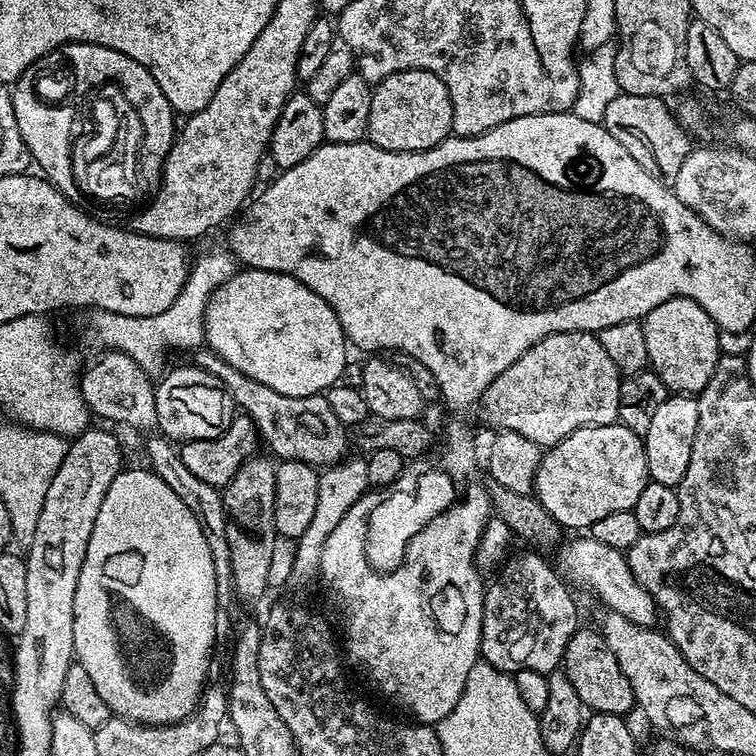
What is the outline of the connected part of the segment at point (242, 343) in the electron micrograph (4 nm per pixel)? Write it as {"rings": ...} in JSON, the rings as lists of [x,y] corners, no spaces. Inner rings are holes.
{"rings":[[[250,267],[237,271],[235,276],[230,277],[215,291],[207,306],[207,314],[204,319],[204,339],[207,347],[216,352],[218,358],[222,358],[230,366],[234,366],[234,370],[242,370],[242,374],[246,374],[246,378],[254,378],[258,382],[262,382],[262,386],[270,386],[270,390],[278,390],[278,394],[287,396],[318,396],[327,393],[333,384],[341,383],[343,376],[340,375],[343,374],[344,367],[348,364],[348,352],[350,353],[350,345],[344,337],[342,322],[338,322],[338,314],[334,314],[334,310],[330,310],[328,303],[323,298],[318,298],[318,294],[314,294],[314,290],[310,290],[310,286],[302,286],[302,282],[298,282],[298,278],[290,278],[286,274]]]}

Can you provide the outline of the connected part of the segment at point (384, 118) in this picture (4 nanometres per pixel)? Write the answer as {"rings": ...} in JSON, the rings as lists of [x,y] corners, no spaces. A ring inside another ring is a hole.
{"rings":[[[426,70],[390,74],[372,89],[367,139],[382,150],[425,152],[447,140],[452,132],[452,103],[448,88]]]}

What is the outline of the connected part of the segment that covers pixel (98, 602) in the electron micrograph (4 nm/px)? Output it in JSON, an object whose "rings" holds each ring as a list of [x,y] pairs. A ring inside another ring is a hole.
{"rings":[[[140,468],[120,471],[94,522],[94,534],[90,534],[90,546],[86,546],[86,562],[82,562],[82,574],[78,574],[78,590],[74,590],[74,660],[85,667],[86,674],[90,674],[109,713],[133,720],[135,724],[173,724],[185,720],[199,704],[210,680],[208,667],[212,664],[212,647],[216,644],[216,612],[214,558],[210,558],[210,546],[206,546],[206,534],[202,534],[202,526],[198,526],[198,518],[186,510],[186,502],[182,502],[182,498],[178,498],[178,494],[174,494],[174,490],[170,490],[155,472],[143,472]]]}

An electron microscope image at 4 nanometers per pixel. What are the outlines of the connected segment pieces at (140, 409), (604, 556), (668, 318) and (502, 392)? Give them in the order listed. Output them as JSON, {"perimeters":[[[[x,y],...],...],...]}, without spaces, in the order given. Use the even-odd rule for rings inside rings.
{"perimeters":[[[[115,350],[103,353],[88,369],[83,369],[79,377],[80,393],[93,417],[113,420],[116,424],[125,424],[128,428],[137,428],[140,432],[153,431],[156,428],[156,384],[153,377],[147,376],[126,354]]],[[[590,534],[577,536],[580,536],[577,540],[570,541],[568,545],[565,543],[559,549],[560,556],[564,559],[564,568],[568,571],[567,579],[572,584],[574,582],[589,588],[605,604],[603,607],[607,611],[622,614],[622,618],[630,618],[630,622],[634,622],[639,628],[653,627],[658,620],[656,603],[652,595],[637,582],[632,571],[628,569],[627,555],[614,546],[606,546],[606,542],[598,542]]],[[[675,296],[662,306],[654,306],[642,318],[646,334],[646,354],[651,371],[662,378],[672,394],[698,394],[710,382],[714,366],[721,358],[719,336],[721,331],[716,323],[694,302],[685,296]]],[[[555,332],[530,346],[514,366],[506,366],[486,386],[479,412],[492,430],[517,432],[522,438],[530,438],[530,442],[551,446],[579,428],[617,423],[621,379],[618,366],[602,350],[599,335]]]]}

